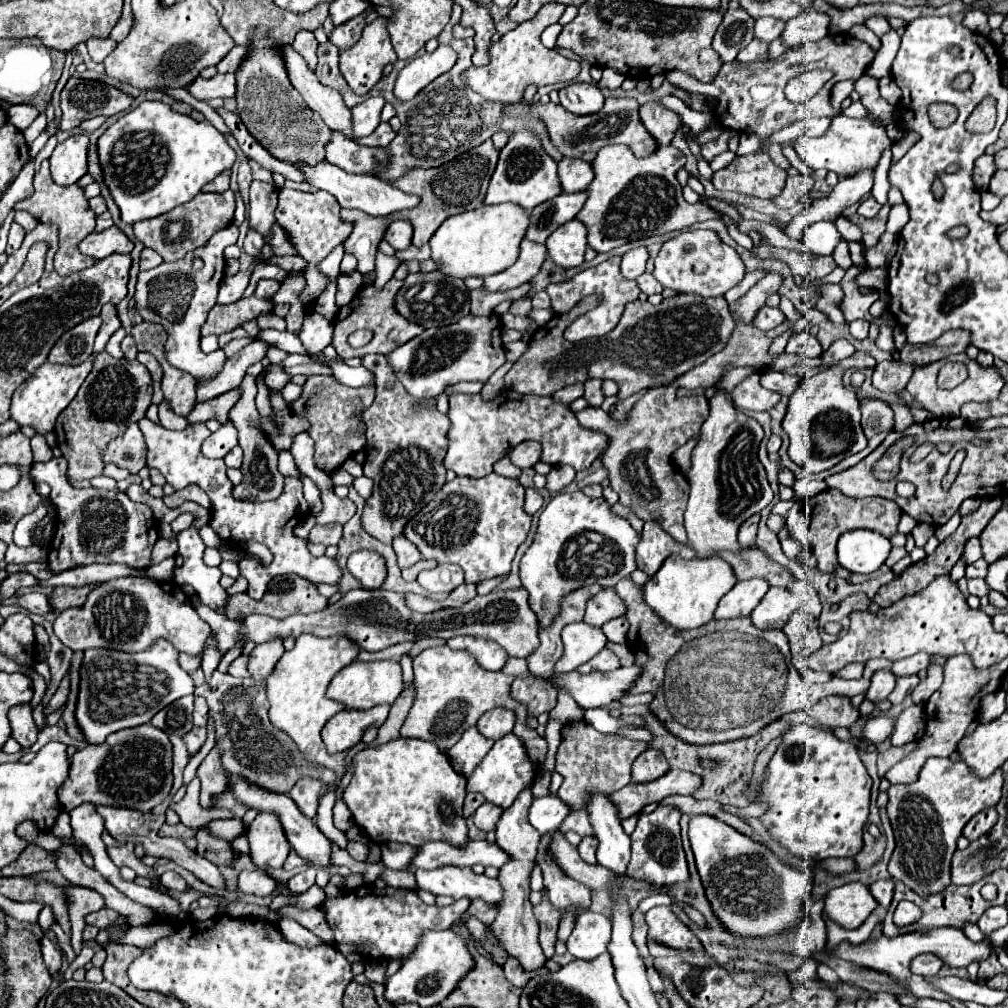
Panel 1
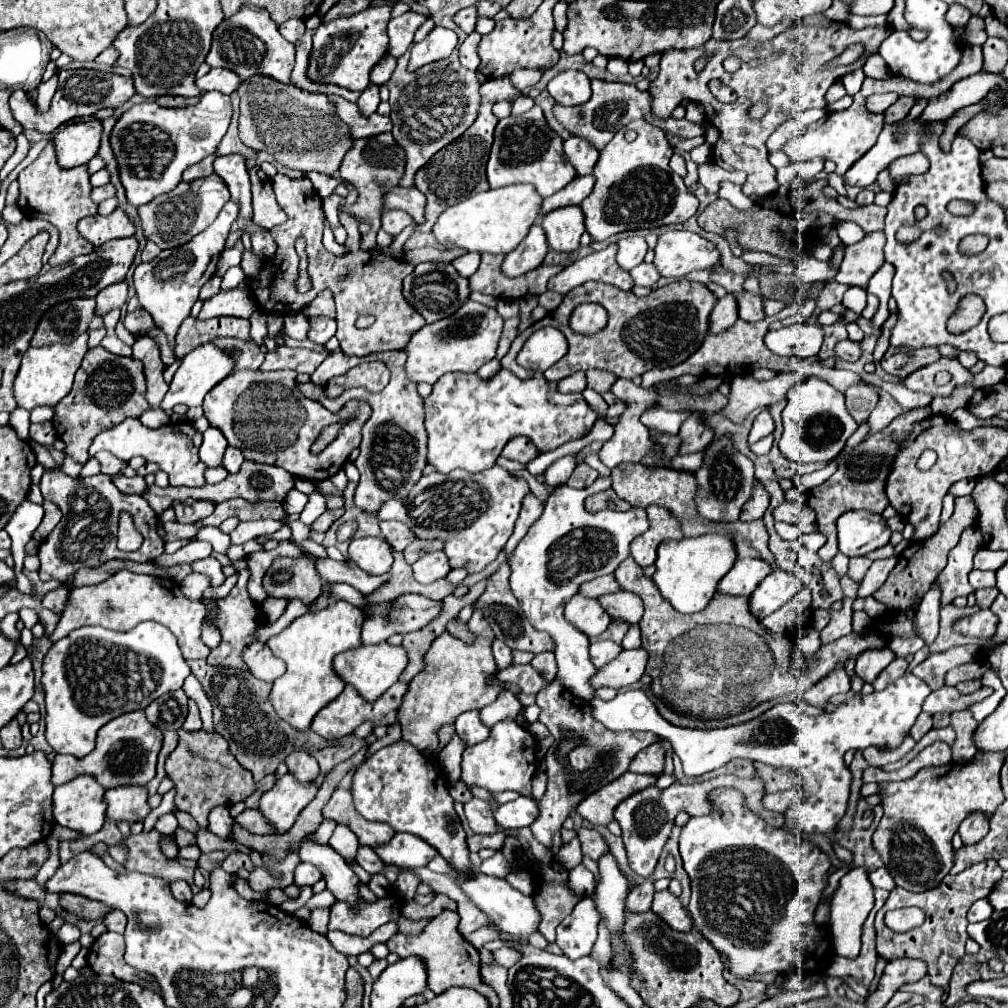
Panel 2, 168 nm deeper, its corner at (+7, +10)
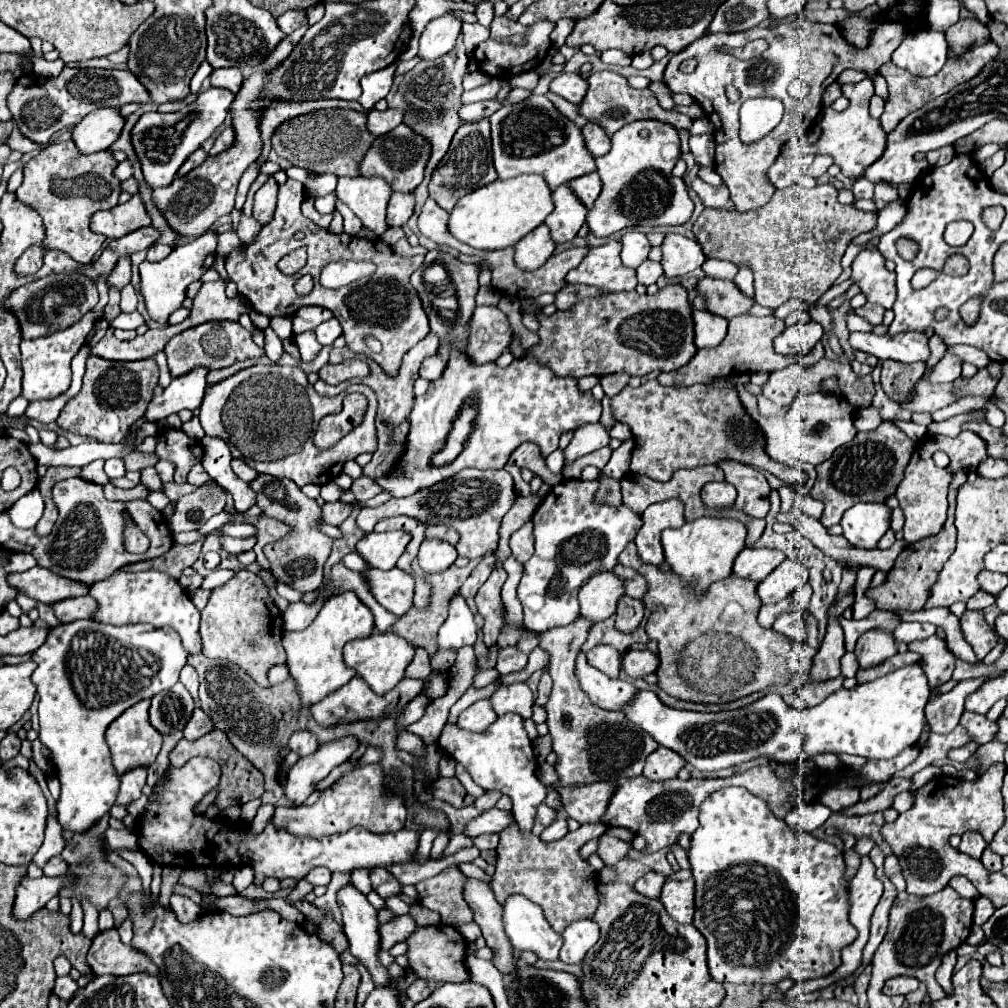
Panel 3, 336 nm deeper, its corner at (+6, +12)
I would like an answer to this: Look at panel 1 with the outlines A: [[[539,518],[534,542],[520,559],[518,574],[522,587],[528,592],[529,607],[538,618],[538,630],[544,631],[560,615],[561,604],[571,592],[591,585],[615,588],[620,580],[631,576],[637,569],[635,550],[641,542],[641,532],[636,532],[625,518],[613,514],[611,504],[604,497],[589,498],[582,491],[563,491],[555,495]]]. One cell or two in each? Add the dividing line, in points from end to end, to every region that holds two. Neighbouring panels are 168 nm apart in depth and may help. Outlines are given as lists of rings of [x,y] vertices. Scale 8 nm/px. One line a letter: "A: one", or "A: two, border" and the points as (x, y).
A: one

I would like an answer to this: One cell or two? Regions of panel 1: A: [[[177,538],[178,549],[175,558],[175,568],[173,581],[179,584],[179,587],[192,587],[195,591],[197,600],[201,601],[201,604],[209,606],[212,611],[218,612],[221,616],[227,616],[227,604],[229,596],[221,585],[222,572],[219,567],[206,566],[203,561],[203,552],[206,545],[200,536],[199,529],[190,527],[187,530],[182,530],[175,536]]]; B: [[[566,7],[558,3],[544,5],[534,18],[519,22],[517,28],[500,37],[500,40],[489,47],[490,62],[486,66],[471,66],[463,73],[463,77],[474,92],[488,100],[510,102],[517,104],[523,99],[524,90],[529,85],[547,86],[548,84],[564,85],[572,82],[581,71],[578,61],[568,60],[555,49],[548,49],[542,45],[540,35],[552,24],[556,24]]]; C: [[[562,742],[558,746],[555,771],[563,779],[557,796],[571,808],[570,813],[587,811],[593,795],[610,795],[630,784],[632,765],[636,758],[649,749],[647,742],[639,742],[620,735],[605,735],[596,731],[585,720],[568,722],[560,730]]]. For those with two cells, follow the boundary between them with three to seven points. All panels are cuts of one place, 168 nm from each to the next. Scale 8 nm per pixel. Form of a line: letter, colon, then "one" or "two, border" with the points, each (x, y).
A: one
B: one
C: one

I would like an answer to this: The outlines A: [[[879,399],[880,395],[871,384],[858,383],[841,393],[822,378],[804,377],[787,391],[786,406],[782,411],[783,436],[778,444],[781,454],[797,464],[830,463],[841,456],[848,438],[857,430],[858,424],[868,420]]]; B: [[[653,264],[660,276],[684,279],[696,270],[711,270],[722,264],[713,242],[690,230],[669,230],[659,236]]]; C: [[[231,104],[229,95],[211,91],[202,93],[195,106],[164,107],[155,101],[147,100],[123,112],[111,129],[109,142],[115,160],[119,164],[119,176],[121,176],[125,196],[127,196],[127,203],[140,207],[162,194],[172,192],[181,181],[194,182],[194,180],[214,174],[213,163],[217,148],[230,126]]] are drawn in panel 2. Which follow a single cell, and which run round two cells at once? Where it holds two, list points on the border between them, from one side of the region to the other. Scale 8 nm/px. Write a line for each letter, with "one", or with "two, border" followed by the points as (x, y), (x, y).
A: two, border (844, 393), (847, 411), (858, 423)
B: one
C: two, border (215, 155), (207, 155), (190, 166), (181, 175), (182, 180)

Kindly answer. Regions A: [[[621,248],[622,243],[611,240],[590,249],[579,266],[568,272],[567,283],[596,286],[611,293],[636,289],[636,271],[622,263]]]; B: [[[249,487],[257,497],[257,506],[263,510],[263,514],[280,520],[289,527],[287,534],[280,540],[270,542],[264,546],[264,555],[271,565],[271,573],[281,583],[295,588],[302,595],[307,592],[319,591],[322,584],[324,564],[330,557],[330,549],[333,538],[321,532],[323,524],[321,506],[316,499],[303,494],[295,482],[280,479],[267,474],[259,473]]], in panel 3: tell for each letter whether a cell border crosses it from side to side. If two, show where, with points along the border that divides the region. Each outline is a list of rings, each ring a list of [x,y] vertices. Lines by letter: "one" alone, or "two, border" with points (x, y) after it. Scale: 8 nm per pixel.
A: one
B: one

